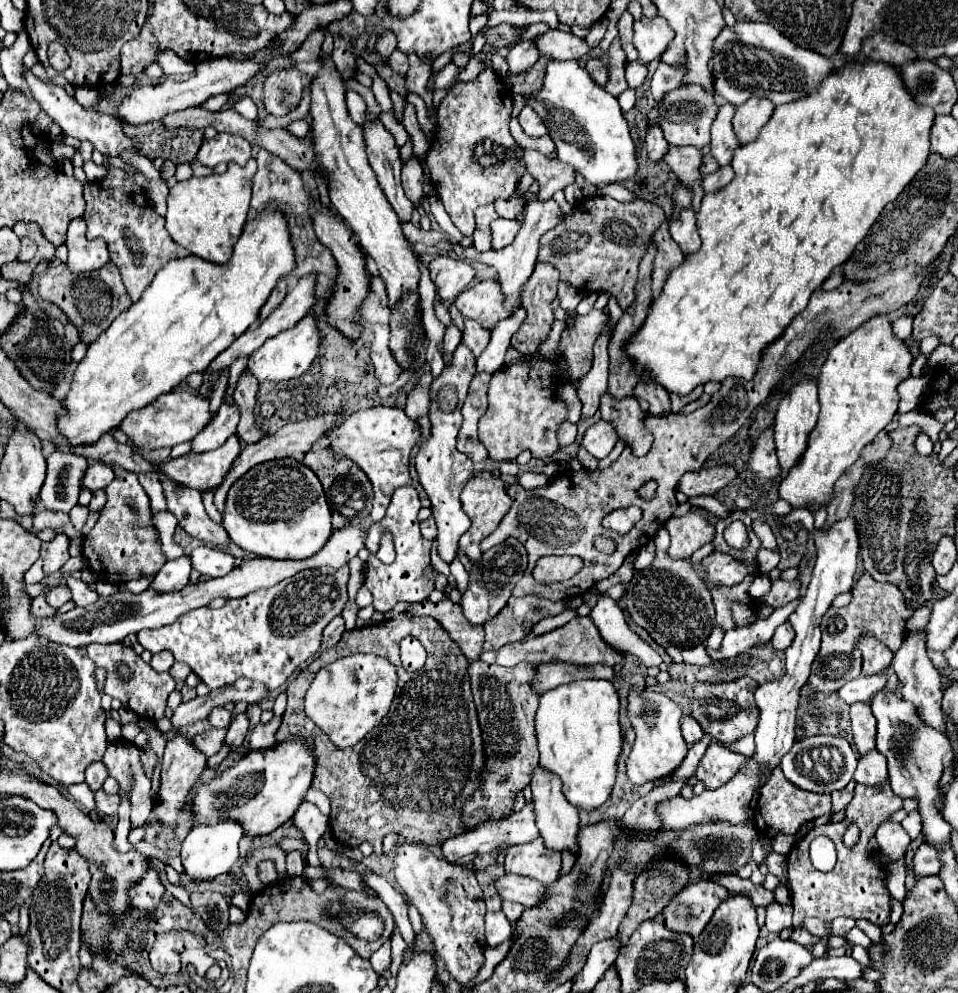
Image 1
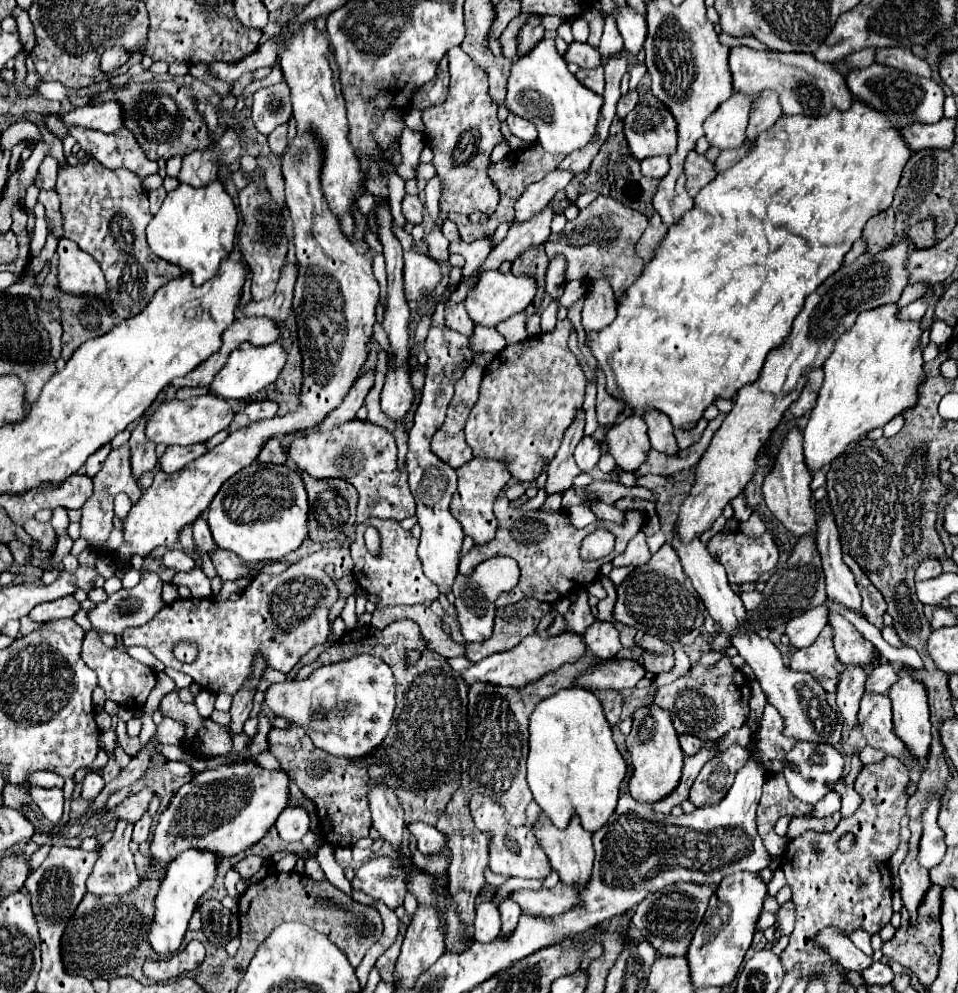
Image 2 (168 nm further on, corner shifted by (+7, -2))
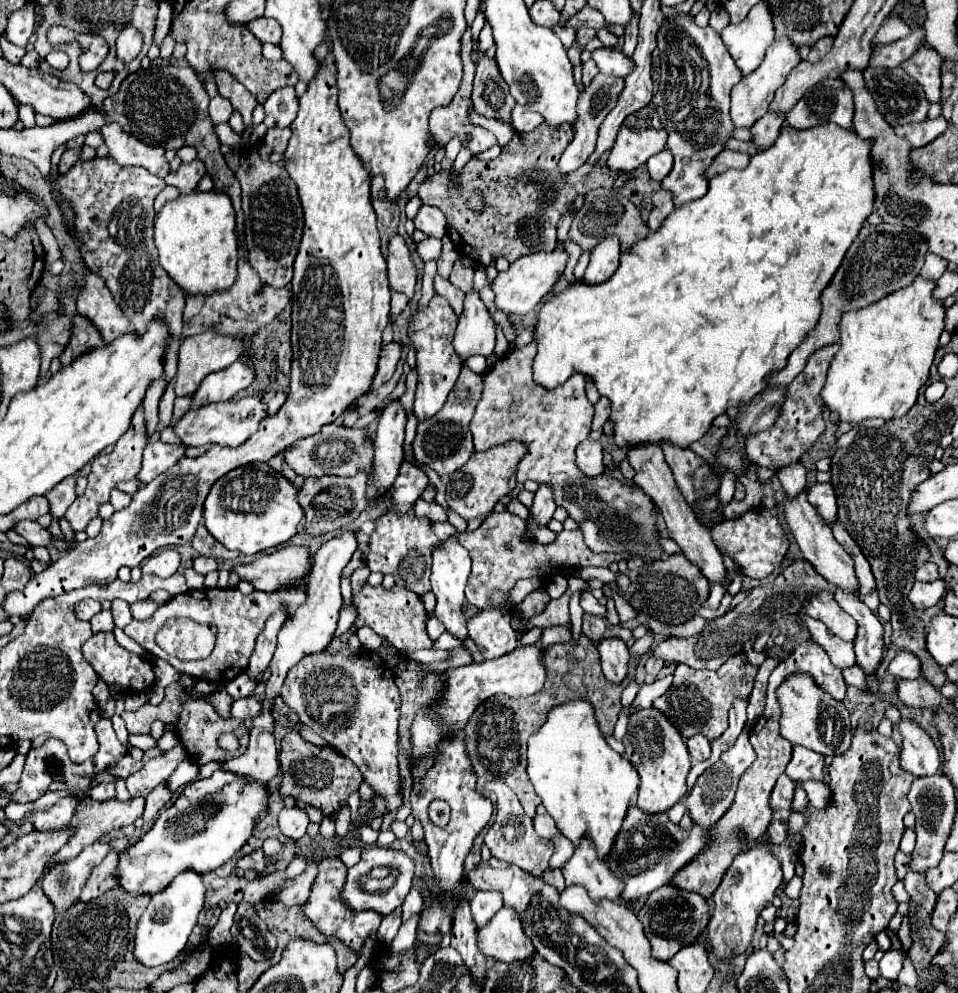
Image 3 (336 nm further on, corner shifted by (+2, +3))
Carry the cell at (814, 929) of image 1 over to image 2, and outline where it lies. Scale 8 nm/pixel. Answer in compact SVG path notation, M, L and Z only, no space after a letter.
M837 927L823 929L821 933L817 933L815 941L821 943L825 947L825 951L829 955L833 955L833 959L839 961L845 969L863 971L863 969L867 969L873 963L873 959L867 957L861 949L857 949L853 945L853 941L847 935L843 935Z

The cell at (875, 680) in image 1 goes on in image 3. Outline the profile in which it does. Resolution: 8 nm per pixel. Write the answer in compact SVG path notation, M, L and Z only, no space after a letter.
M898 652L896 658L890 662L888 670L894 678L902 678L902 680L914 680L922 674L920 660L912 652Z

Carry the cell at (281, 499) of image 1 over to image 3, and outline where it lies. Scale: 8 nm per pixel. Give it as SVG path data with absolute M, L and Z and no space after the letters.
M264 462L234 468L210 488L204 502L204 526L228 550L238 550L248 556L258 554L288 542L296 534L296 526L304 518L296 494L296 488Z

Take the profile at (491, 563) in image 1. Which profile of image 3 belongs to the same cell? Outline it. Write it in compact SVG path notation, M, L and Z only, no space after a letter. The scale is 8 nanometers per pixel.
M478 612L468 620L468 636L486 660L496 660L518 646L518 638L510 628L506 612Z

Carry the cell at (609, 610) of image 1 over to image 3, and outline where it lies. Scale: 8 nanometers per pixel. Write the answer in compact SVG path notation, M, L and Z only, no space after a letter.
M608 638L598 644L598 652L600 652L602 672L606 680L610 680L612 684L620 684L628 674L630 654L628 654L626 642L618 638Z

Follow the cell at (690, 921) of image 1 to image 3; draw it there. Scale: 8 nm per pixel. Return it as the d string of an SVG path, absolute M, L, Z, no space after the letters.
M662 886L646 898L646 902L642 904L642 910L638 910L636 916L642 922L644 934L652 944L652 956L656 960L666 962L678 950L682 950L688 944L694 944L702 936L708 924L708 902L702 900L700 894L676 890L674 886Z

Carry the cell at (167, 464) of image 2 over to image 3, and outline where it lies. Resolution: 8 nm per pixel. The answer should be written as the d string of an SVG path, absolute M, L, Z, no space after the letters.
M152 438L148 442L148 446L144 448L144 456L142 456L142 466L140 472L136 474L136 480L142 484L152 482L158 474L166 472L170 466L174 466L180 458L184 458L186 446L172 446L172 444L164 444L158 438Z

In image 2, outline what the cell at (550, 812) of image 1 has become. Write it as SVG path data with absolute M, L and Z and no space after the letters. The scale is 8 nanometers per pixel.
M539 813L539 817L535 819L533 823L533 833L535 833L535 839L539 843L539 847L543 849L543 853L549 857L549 863L551 867L561 875L561 881L571 885L571 883L577 883L577 885L585 885L585 879L589 877L589 869L593 867L593 843L591 843L591 833L585 831L577 819L577 815L571 817L569 825L565 829L557 829L549 817L545 813Z

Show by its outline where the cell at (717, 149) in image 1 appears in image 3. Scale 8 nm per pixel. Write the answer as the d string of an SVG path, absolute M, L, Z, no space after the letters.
M780 38L774 40L768 50L766 56L762 60L762 64L748 76L744 76L732 90L732 108L730 108L730 116L736 128L750 128L758 118L762 118L768 112L770 102L774 100L776 90L786 82L786 76L800 64L800 54L798 48L788 40L788 38Z

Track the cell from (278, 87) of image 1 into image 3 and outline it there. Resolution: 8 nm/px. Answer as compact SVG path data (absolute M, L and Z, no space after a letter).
M294 86L276 90L274 94L270 94L270 98L264 104L264 110L266 110L266 118L264 118L266 128L290 126L298 112L298 96L294 92Z

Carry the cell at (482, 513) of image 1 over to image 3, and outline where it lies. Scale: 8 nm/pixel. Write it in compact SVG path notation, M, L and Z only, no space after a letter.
M510 440L486 452L474 452L470 460L462 468L458 468L448 480L446 486L448 508L452 508L464 520L472 520L476 516L488 516L496 506L496 502L514 490L518 462L524 458L524 454L526 454L526 446L520 440Z

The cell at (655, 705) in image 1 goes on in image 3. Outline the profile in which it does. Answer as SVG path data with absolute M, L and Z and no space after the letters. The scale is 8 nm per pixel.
M654 708L638 710L630 716L628 732L622 738L622 744L626 748L624 758L632 762L640 776L640 792L638 792L638 808L646 814L660 814L678 804L688 788L686 788L686 776L692 766L688 748L684 744L684 738L678 734L678 730Z

